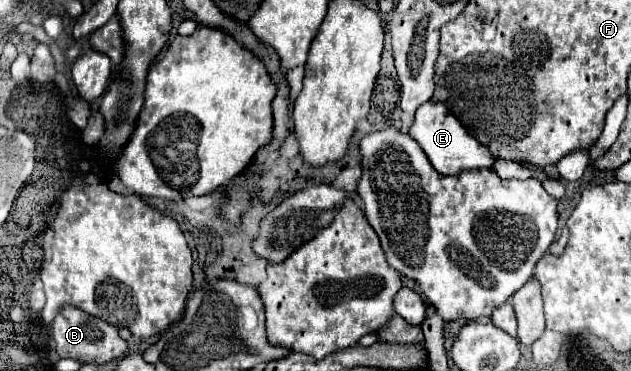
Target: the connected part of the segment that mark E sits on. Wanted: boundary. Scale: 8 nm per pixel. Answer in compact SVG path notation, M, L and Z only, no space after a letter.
M428 101L422 107L418 107L416 119L414 119L412 127L410 127L410 135L412 135L414 141L418 141L418 145L422 147L422 151L428 157L428 161L432 163L432 167L438 173L458 175L460 171L492 167L492 163L494 163L494 157L490 155L490 151L482 143L478 143L462 127L462 123L454 115L448 115L448 109L446 109L444 103L432 103L432 101Z

